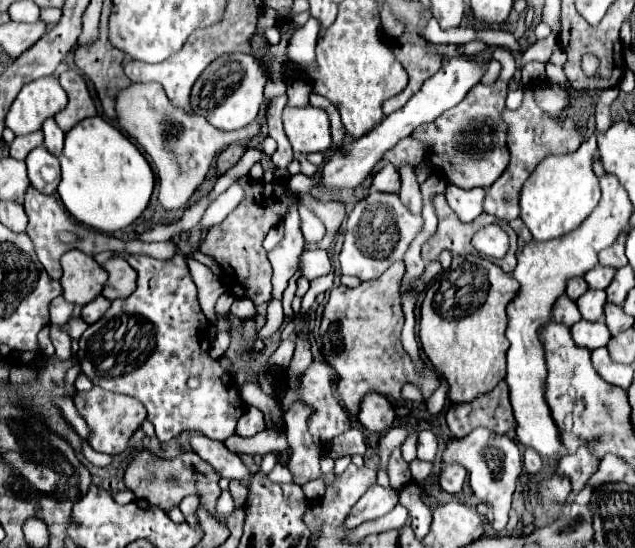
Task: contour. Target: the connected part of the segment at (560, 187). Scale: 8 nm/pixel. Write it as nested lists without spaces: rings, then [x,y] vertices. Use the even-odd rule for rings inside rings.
[[[591,134],[581,148],[565,156],[547,156],[529,176],[521,190],[521,220],[533,234],[533,240],[553,240],[573,232],[599,204],[599,180],[593,174],[593,156],[597,152],[595,134]]]

